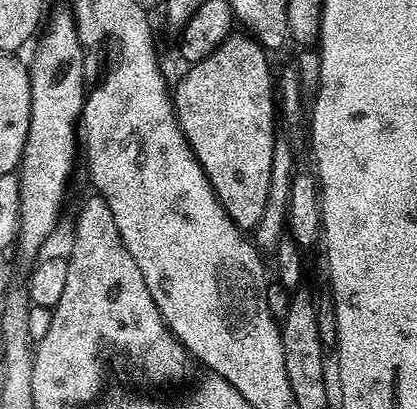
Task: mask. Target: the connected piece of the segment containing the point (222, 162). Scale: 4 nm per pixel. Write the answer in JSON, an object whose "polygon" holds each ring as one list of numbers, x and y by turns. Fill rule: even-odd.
{"polygon":[[233,34,228,36,222,42,222,46,218,46,209,56,202,58,187,69,189,72,181,78,180,85,177,88,175,85,174,88,174,111,176,120,179,122,182,131,184,131,188,144,192,147,192,153,198,158,198,162,202,166,202,170,206,174,206,178,210,182,210,186,226,214,236,224,237,228,241,230,254,230,260,224,260,219,266,210,266,196,270,194,270,166,274,166,274,146,278,139,278,133,276,133,278,100,274,95,274,70,272,74,272,68,268,65,269,53,251,35,243,35]]}

